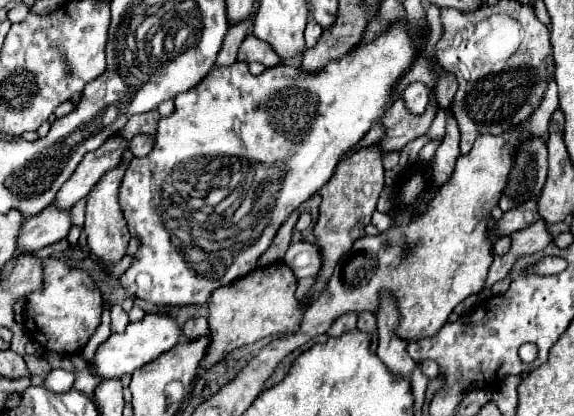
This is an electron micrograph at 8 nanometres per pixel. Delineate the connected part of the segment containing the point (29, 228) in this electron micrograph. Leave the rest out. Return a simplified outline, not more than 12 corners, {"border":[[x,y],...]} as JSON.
{"border":[[51,204],[27,218],[19,250],[37,252],[67,238],[71,210]]}

